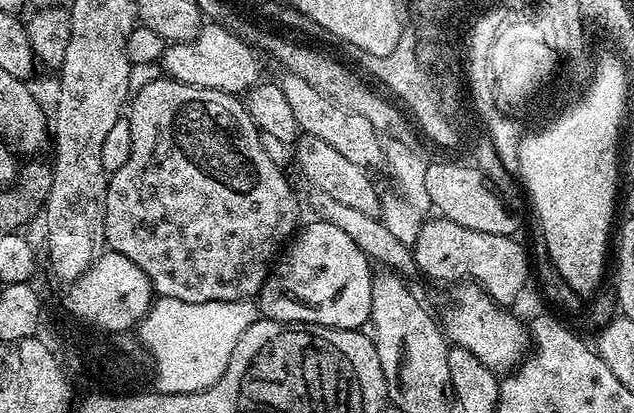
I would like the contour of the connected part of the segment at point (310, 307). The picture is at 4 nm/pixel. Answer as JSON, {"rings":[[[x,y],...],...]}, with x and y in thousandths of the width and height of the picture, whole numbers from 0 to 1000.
{"rings":[[[497,528],[492,542],[481,542],[464,564],[462,579],[429,646],[421,680],[415,685],[405,719],[410,758],[423,775],[440,775],[443,782],[571,797],[585,772],[587,632],[566,603],[563,586],[544,567],[544,557],[525,547],[519,535]]]}

